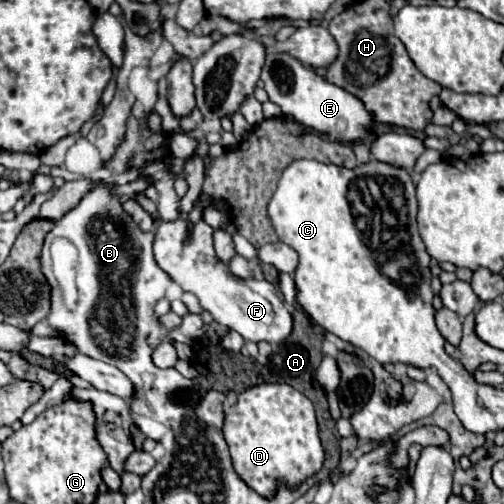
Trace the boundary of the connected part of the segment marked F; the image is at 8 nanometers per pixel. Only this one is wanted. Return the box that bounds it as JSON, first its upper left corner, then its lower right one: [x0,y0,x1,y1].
[154,218,294,344]

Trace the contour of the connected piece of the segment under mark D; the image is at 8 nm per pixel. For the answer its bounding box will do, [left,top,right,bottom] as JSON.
[222,384,324,498]

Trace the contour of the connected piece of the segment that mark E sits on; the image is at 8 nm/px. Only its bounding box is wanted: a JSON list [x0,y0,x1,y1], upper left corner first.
[260,50,374,144]

